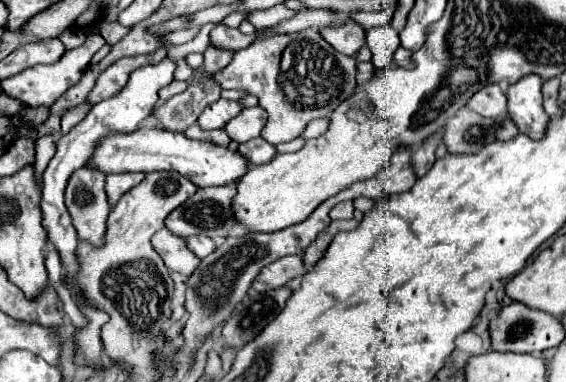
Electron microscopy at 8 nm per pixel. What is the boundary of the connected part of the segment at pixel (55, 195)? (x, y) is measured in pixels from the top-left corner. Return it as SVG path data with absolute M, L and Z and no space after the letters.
M165 58L163 62L155 64L155 66L143 66L139 70L135 70L129 78L129 84L113 98L109 100L103 100L99 104L95 104L89 114L65 136L61 136L57 140L57 152L55 156L51 158L47 170L43 172L43 200L41 200L41 208L43 208L43 226L47 228L47 234L49 234L49 242L59 250L61 254L61 262L63 262L63 268L65 272L73 274L77 270L77 258L75 258L75 250L77 250L77 244L79 244L79 238L77 238L77 232L71 224L71 216L65 208L65 202L63 202L63 192L65 192L65 186L67 186L67 180L71 178L71 174L81 168L81 164L85 166L87 164L87 158L95 152L97 144L101 138L105 138L107 134L111 132L135 132L139 128L139 124L153 114L155 110L155 104L157 104L157 92L171 84L173 80L173 70L175 70L175 64Z

